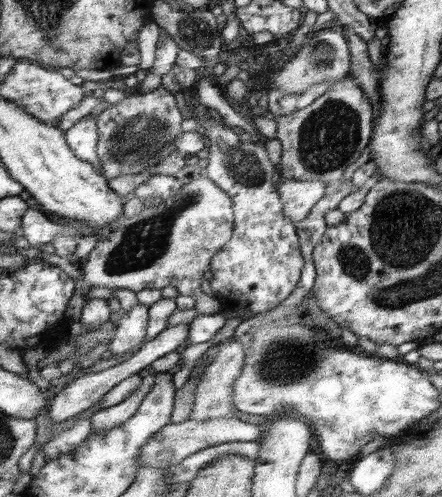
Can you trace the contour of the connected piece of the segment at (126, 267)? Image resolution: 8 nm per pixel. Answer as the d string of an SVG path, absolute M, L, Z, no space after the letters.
M202 174L178 192L168 194L159 205L146 205L140 213L116 220L109 235L100 239L81 263L82 281L91 288L126 288L135 292L174 287L180 294L194 298L198 314L218 314L226 303L205 294L200 283L205 272L210 271L210 261L216 253L232 241L234 225L232 197Z

